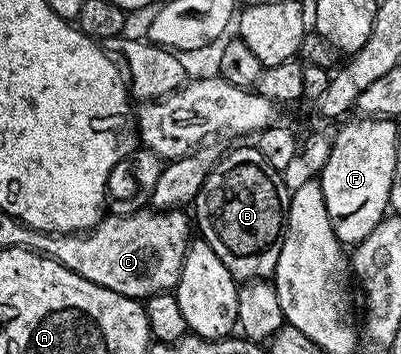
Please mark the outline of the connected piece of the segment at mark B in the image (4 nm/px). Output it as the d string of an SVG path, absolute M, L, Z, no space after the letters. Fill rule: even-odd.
M258 147L237 148L220 157L194 200L194 221L198 233L199 230L201 232L200 237L213 248L237 282L264 281L275 273L281 244L284 243L284 228L287 226L290 202L290 191L282 178L282 173L261 156Z

